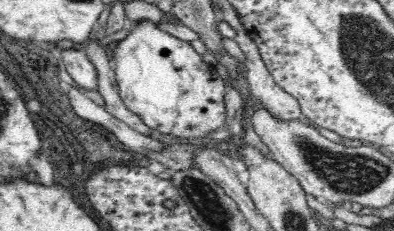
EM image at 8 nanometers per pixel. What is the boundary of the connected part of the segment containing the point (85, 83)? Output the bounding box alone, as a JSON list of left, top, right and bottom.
[62,48,98,91]

